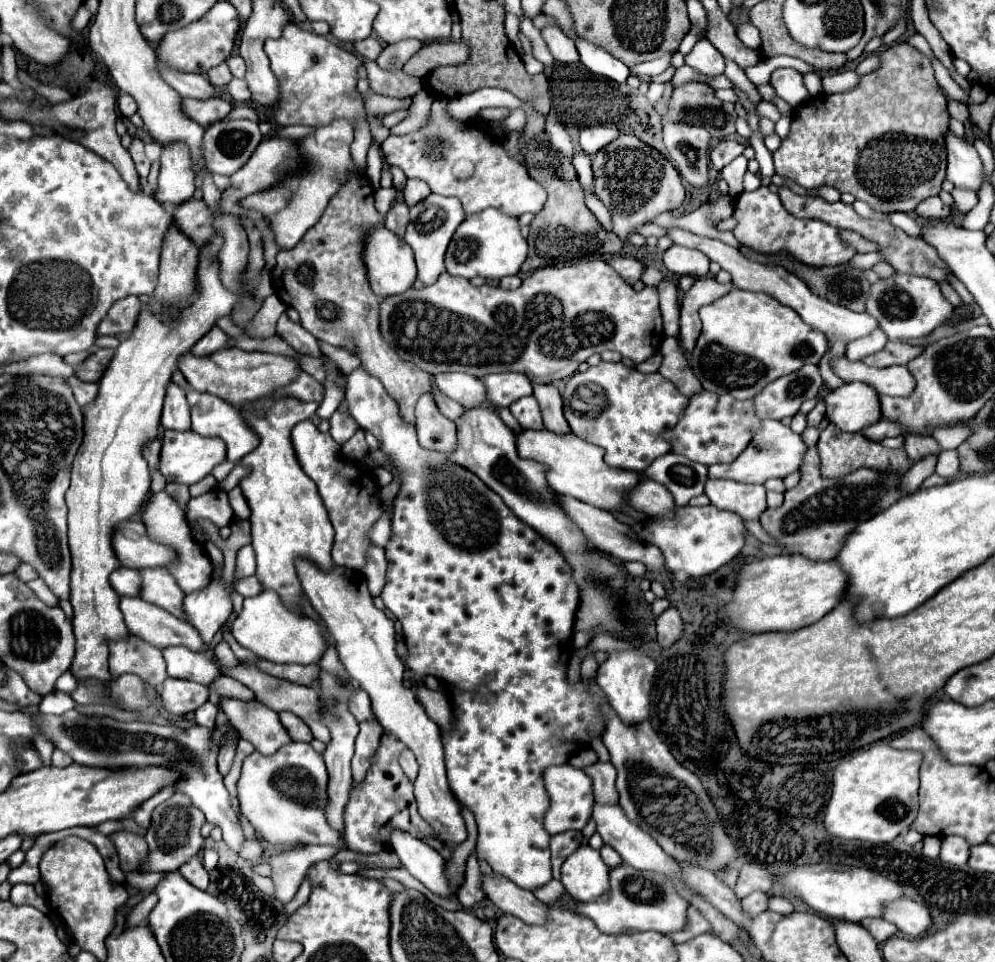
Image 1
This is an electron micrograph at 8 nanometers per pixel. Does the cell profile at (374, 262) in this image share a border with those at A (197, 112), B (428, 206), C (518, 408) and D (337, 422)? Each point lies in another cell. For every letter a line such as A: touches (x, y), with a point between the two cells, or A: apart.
A: apart
B: touches (413, 256)
C: apart
D: apart

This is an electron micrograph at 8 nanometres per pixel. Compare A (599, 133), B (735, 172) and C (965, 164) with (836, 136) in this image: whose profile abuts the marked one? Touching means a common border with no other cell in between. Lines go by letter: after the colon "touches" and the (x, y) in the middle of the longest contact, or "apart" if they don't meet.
A: apart
B: apart
C: touches (946, 152)

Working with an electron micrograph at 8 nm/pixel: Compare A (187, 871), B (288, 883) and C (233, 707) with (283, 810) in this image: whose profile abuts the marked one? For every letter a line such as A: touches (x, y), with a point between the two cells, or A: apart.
A: apart
B: touches (310, 845)
C: touches (273, 752)

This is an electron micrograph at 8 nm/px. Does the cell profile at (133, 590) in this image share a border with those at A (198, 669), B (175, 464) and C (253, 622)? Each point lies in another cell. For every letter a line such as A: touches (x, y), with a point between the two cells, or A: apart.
A: apart
B: apart
C: apart

